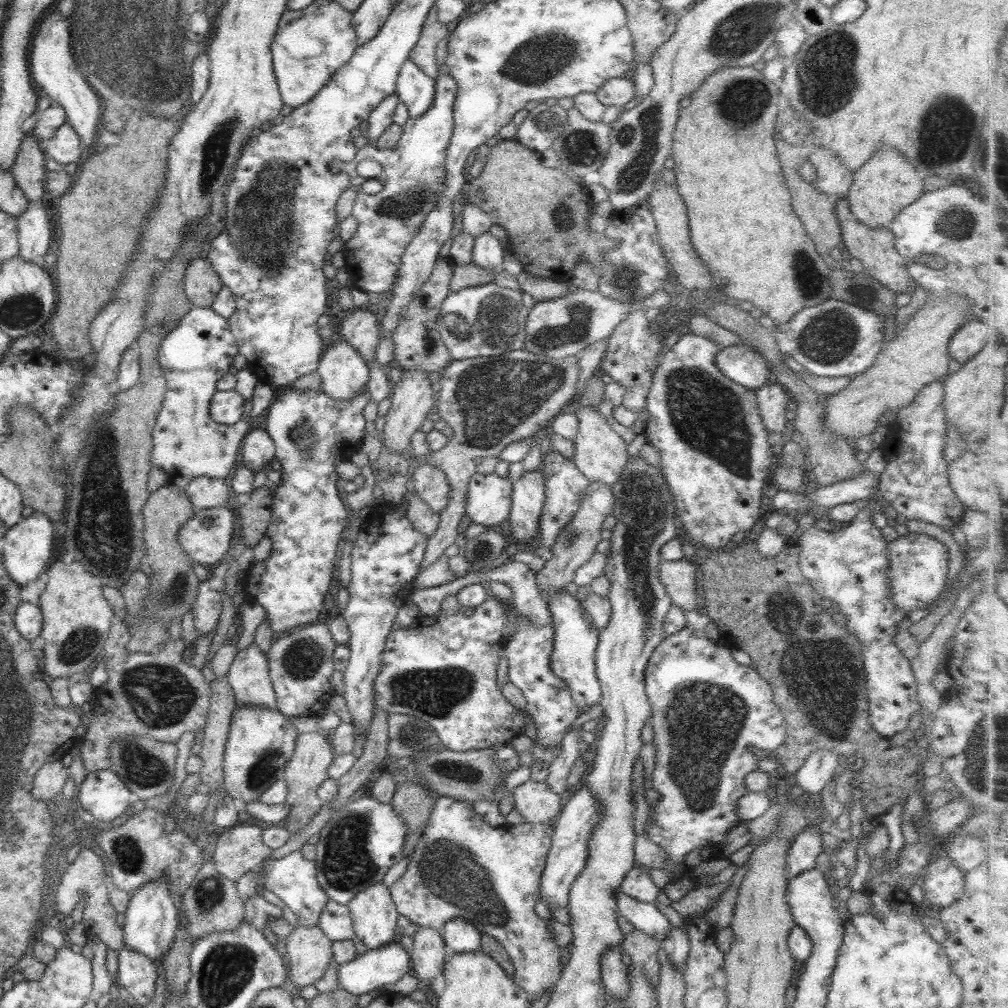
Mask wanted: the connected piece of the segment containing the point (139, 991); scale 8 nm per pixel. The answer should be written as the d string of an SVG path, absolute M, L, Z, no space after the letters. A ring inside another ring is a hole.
M128 947L118 951L118 962L115 984L124 987L139 1007L146 1006L156 988L155 964L141 952Z

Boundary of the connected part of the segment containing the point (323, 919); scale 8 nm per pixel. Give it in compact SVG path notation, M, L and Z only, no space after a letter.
M329 900L322 911L318 926L332 941L352 940L355 937L348 905Z

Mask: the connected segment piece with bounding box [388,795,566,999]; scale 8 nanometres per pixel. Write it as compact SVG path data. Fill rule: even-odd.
M435 795L432 812L406 871L388 888L397 911L410 922L439 932L447 920L460 918L473 924L481 934L493 936L505 948L514 967L512 982L524 989L530 999L543 996L547 988L555 988L560 980L566 959L563 949L551 937L547 922L534 912L534 906L541 900L540 878L551 847L553 828L547 823L492 826L480 818L470 803Z

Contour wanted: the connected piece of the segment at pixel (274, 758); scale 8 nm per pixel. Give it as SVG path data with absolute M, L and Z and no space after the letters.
M238 705L233 710L229 726L229 736L224 752L223 777L227 794L232 798L241 798L246 803L259 800L259 796L268 790L277 780L283 778L288 761L292 758L299 732L278 709Z

